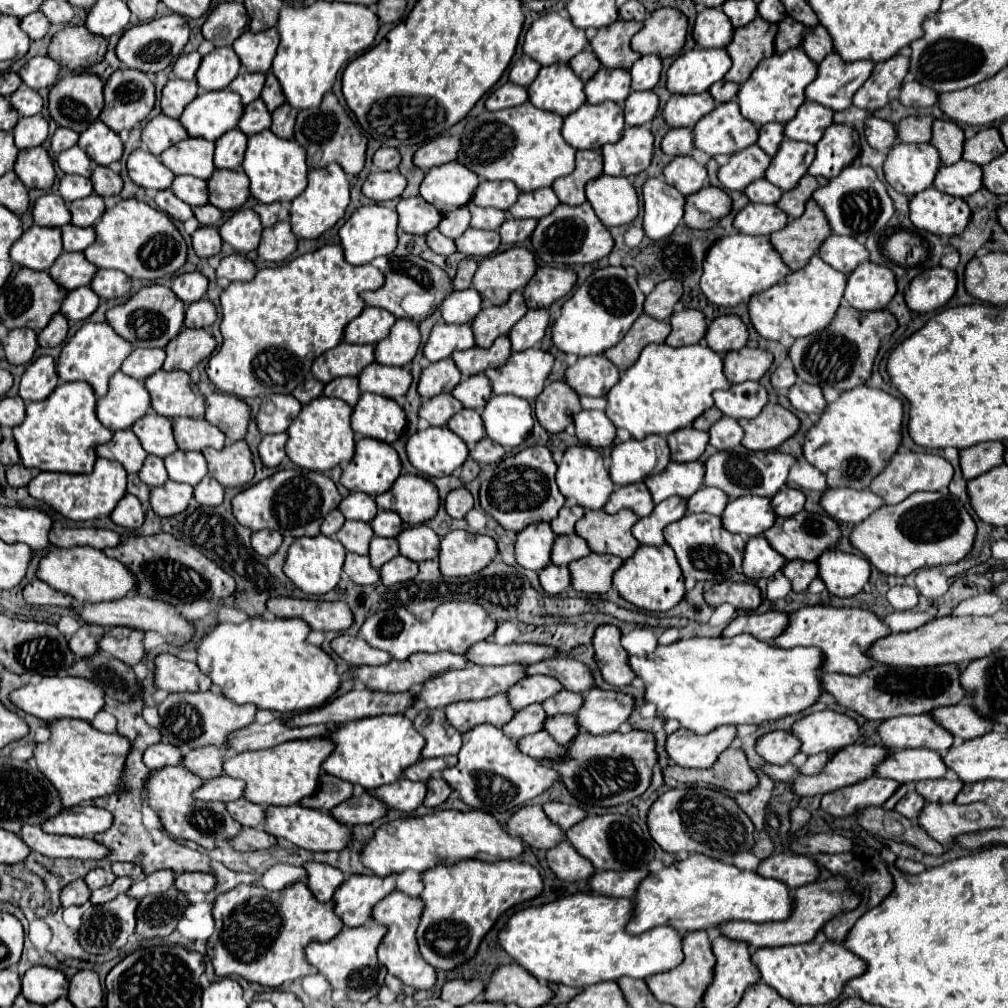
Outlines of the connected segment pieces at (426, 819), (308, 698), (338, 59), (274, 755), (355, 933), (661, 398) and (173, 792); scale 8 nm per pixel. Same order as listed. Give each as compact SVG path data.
M441 809L423 817L395 819L379 827L373 837L361 849L361 863L379 877L391 873L401 873L405 869L427 871L439 861L457 863L461 859L481 859L481 861L501 861L519 859L523 851L523 841L509 837L507 831L497 823L497 819L479 809L453 811Z
M249 617L241 625L219 623L199 643L197 665L227 699L239 705L253 703L279 713L309 711L337 691L341 677L325 651L305 643L307 633L303 619Z
M317 1L307 9L283 9L277 29L281 43L271 71L279 79L291 107L311 109L319 107L325 93L331 91L339 69L373 47L375 35L379 31L379 19L365 5Z
M325 737L287 741L263 751L237 753L223 761L223 773L245 781L243 797L247 797L247 801L251 803L259 803L261 807L295 805L305 795L311 795L315 791L321 773L321 763L329 757L331 751L333 751L333 743Z
M369 925L369 927L345 927L335 939L327 943L309 943L305 947L305 957L307 961L329 981L331 989L341 989L345 991L349 1001L359 1001L367 1003L373 995L379 993L383 985L383 977L387 969L377 961L377 945L381 937L385 935L385 927L379 925Z
M705 343L687 347L647 345L633 367L625 371L619 383L607 393L607 417L615 427L627 429L633 439L645 435L669 435L693 425L693 421L713 407L713 391L727 389L731 383L723 373L723 357Z
M181 763L177 767L163 767L159 771L151 771L145 779L145 799L149 807L159 815L159 821L167 833L179 839L195 841L205 849L213 849L217 841L227 841L229 837L237 835L241 825L231 819L225 805L221 801L197 801L191 797L191 793L201 785L203 781L195 775L191 775Z

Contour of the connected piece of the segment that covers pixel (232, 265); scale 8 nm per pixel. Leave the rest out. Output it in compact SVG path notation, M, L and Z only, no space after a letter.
M229 255L221 259L217 267L217 277L225 277L229 281L251 281L257 273L257 267L245 255Z

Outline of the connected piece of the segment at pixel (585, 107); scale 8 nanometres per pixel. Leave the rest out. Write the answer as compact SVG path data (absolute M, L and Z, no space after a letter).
M613 101L599 105L583 103L563 123L563 137L575 149L601 149L607 143L617 143L623 131L623 107Z

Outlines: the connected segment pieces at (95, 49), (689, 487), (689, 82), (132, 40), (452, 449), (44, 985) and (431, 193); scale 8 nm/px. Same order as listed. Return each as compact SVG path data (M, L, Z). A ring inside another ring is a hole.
M65 27L59 31L49 47L49 57L61 63L67 71L85 71L103 61L107 53L107 39L93 35L87 27Z
M671 461L663 473L651 475L651 479L645 479L645 483L653 495L653 501L661 503L671 495L689 499L697 489L703 487L703 475L705 467L699 461L691 463Z
M691 49L679 55L667 71L671 93L703 93L731 69L725 49Z
M173 13L173 15L159 17L149 23L141 23L141 25L127 29L123 37L119 39L115 51L123 67L133 67L143 73L159 73L167 69L169 65L173 65L175 59L179 59L187 41L189 41L189 23L185 17Z
M427 427L409 437L407 455L411 465L429 477L445 477L465 463L469 449L449 427Z
M31 967L21 981L23 981L23 995L31 1003L39 1005L47 1005L59 997L65 997L69 987L65 975L59 969L51 967Z
M451 161L427 171L421 183L421 197L441 213L451 213L467 205L479 185L479 175L467 171L459 161Z

